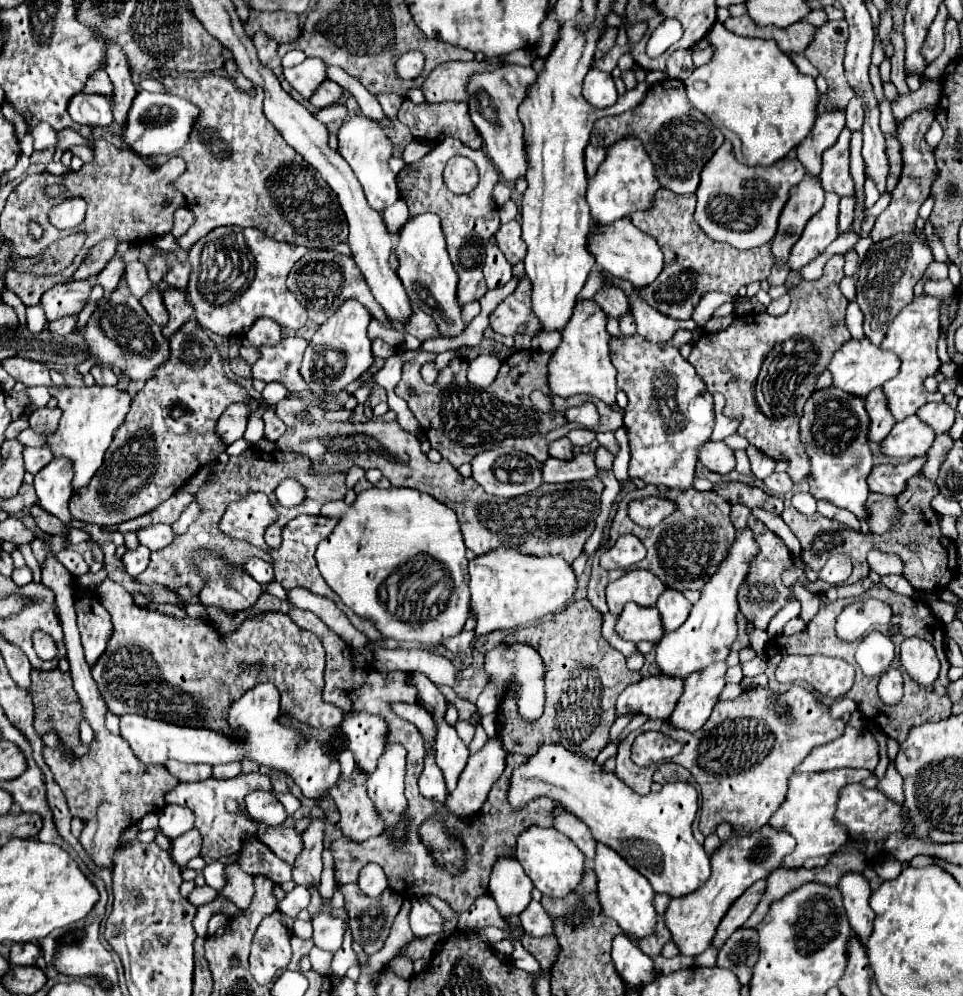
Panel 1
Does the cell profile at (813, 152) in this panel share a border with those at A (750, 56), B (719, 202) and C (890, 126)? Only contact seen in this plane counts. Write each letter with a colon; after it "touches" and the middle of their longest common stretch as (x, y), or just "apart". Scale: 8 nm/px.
A: touches (810, 130)
B: touches (802, 165)
C: apart

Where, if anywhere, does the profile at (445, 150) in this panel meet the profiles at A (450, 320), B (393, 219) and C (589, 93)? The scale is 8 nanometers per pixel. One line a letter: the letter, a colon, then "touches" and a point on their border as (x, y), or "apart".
A: touches (445, 248)
B: touches (406, 205)
C: apart

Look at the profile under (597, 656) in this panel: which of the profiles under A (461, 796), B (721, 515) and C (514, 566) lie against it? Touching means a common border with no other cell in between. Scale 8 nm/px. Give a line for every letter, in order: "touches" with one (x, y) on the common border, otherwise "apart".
A: touches (502, 744)
B: touches (594, 607)
C: touches (541, 620)

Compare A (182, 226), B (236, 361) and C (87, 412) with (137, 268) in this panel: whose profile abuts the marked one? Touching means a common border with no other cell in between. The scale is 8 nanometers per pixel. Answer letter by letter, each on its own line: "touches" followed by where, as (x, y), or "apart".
A: apart
B: apart
C: apart

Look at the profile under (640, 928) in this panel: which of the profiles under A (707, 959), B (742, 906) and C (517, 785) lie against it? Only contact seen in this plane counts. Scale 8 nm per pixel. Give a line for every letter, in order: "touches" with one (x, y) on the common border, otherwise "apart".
A: apart
B: apart
C: touches (630, 865)

